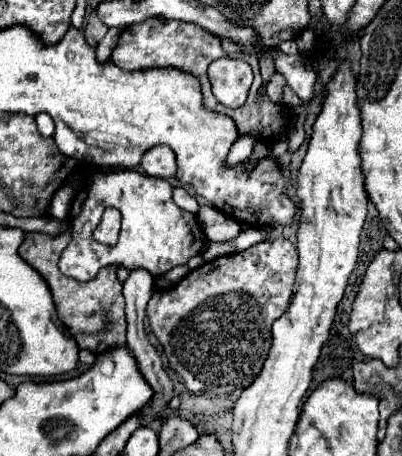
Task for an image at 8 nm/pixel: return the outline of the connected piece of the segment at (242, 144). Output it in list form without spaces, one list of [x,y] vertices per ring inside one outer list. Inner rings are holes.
[[[244,134],[244,136],[240,136],[240,138],[236,140],[236,144],[232,146],[232,150],[230,150],[230,154],[228,154],[228,164],[238,164],[238,162],[246,160],[246,158],[252,154],[256,140],[250,138],[250,136],[252,136],[252,134]]]

